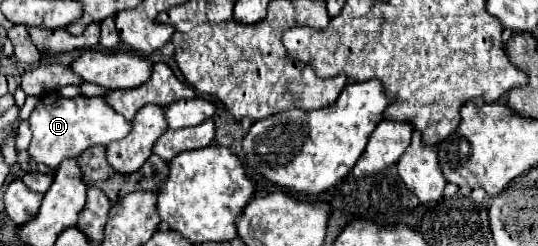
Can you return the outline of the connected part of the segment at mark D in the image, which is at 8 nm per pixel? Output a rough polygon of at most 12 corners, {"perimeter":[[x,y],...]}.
{"perimeter":[[39,95],[29,155],[57,169],[131,131],[101,97]]}

